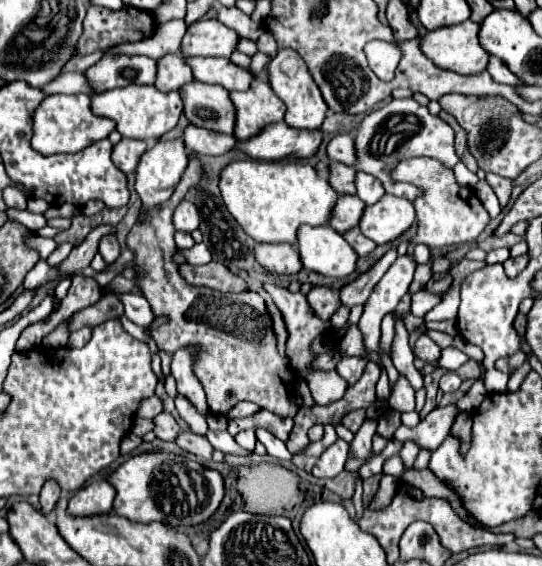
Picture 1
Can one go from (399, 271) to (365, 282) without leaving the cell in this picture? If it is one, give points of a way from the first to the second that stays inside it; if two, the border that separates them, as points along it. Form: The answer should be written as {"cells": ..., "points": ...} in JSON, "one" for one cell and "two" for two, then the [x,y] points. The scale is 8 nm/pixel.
{"cells":"two","points":[[363,305],[373,292],[374,286],[386,274],[388,268],[396,261],[396,258],[399,258]]}

